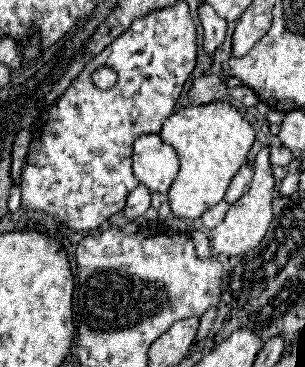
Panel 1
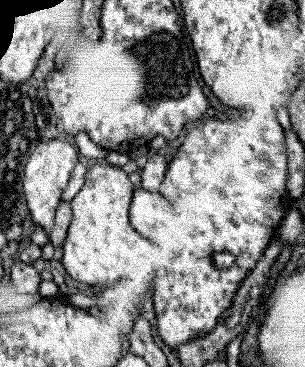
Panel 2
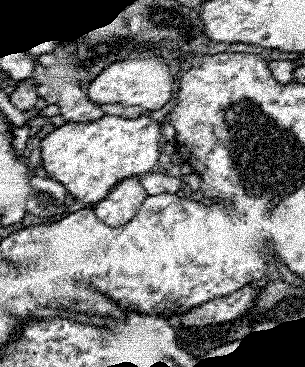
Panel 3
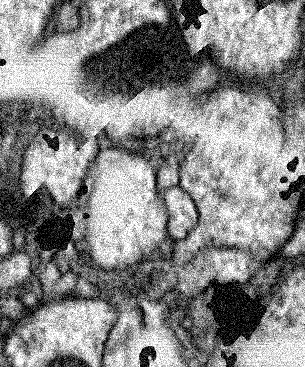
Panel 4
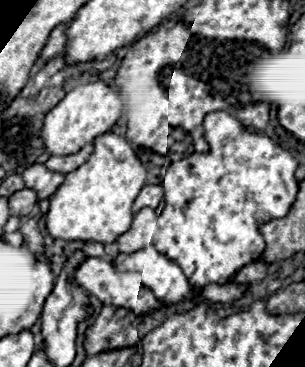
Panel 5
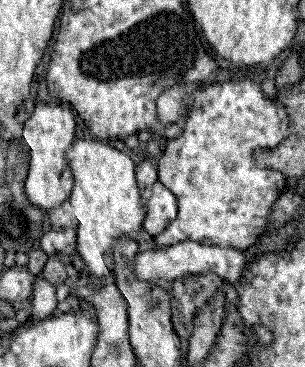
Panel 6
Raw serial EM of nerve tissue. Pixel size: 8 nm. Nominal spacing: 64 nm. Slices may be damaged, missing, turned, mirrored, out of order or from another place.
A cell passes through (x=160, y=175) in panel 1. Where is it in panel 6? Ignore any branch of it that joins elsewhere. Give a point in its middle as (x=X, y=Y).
(x=162, y=211)

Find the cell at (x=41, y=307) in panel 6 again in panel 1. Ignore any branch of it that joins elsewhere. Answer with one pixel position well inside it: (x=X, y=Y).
(x=294, y=132)

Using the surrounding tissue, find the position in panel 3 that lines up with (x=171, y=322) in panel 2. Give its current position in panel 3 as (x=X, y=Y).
(x=11, y=244)

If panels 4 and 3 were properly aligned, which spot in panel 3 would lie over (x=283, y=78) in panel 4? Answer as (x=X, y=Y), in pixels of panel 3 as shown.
(x=289, y=274)

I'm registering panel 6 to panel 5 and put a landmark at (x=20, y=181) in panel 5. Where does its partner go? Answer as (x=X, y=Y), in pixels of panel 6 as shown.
(x=41, y=253)

